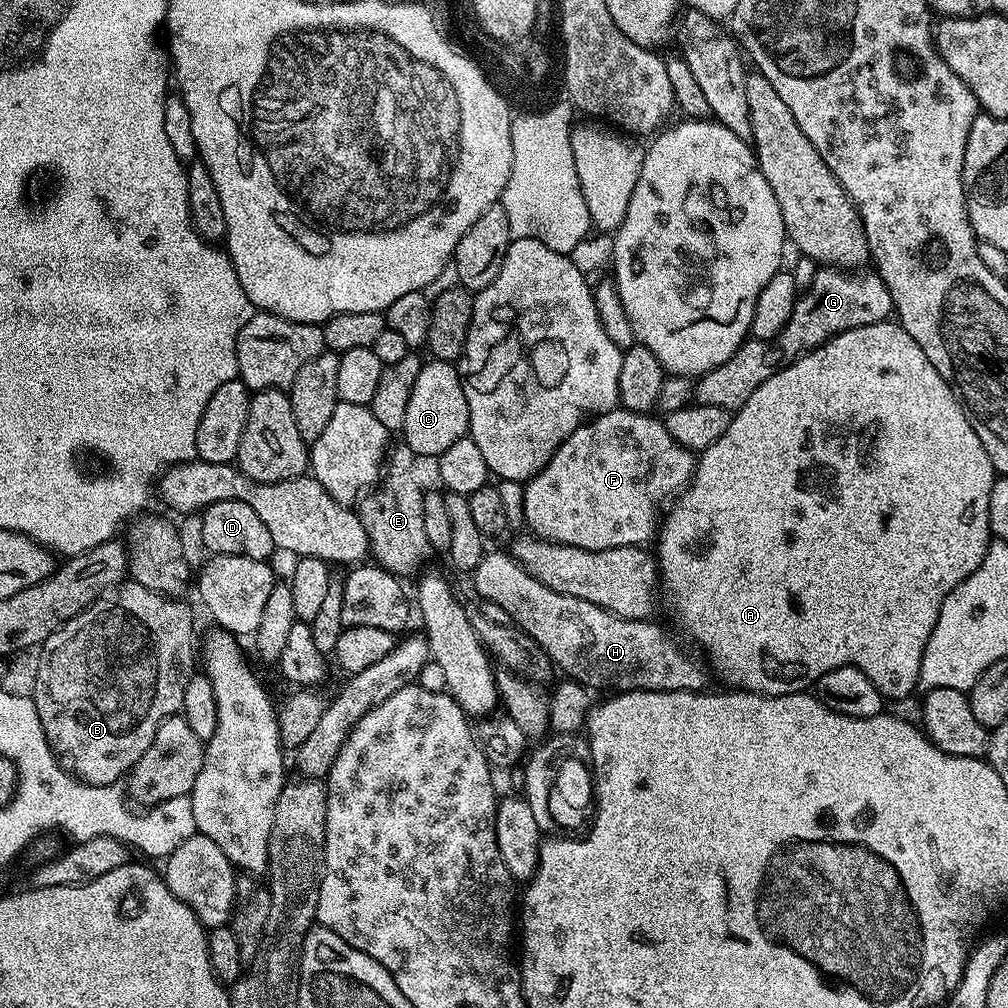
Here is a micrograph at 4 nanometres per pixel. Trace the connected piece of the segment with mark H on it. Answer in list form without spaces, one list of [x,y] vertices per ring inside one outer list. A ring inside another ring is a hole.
[[[485,551],[482,559],[472,569],[470,579],[481,601],[489,600],[502,606],[502,610],[506,610],[506,614],[509,615],[511,623],[530,636],[533,642],[548,655],[553,665],[559,671],[560,668],[564,671],[563,675],[567,679],[575,680],[589,690],[612,688],[608,690],[619,694],[698,692],[709,687],[709,669],[705,661],[695,660],[670,633],[663,632],[658,625],[648,620],[627,620],[610,614],[610,610],[602,610],[602,606],[594,606],[594,602],[586,602],[582,598],[570,598],[566,594],[558,594],[558,590],[550,590],[550,586],[542,586],[542,582],[535,580],[507,551]]]

